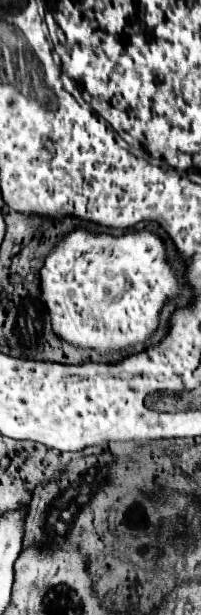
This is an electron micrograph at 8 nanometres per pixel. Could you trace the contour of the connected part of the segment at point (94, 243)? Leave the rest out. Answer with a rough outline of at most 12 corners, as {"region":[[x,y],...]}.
{"region":[[151,231],[67,235],[45,259],[53,331],[145,347],[181,283]]}

